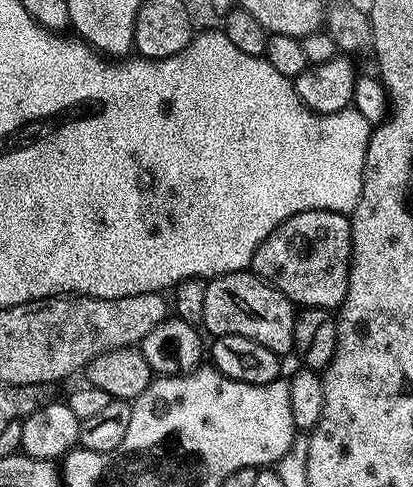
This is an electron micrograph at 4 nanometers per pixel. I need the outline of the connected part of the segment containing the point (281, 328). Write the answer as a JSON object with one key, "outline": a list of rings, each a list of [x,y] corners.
{"outline":[[[230,273],[207,281],[202,328],[208,329],[215,337],[245,335],[245,339],[253,339],[261,343],[261,347],[269,347],[269,351],[286,355],[295,348],[293,327],[296,312],[293,302],[280,289],[264,281],[258,273]]]}

